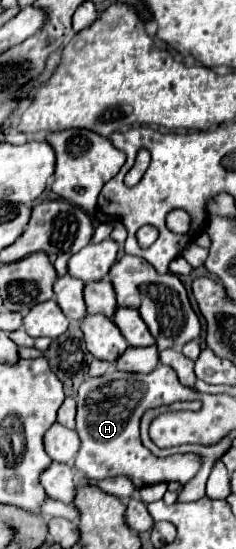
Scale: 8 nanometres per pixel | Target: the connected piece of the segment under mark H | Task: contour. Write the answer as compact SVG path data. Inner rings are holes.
M157 365L151 373L121 373L121 371L107 371L103 377L95 377L95 379L87 379L83 381L83 385L79 387L79 395L77 395L77 435L81 439L81 449L75 457L75 469L79 469L87 479L107 479L111 475L127 475L127 479L131 479L135 483L137 489L145 487L145 485L153 485L153 483L171 483L177 481L181 485L189 483L201 467L201 459L195 453L177 453L177 455L169 455L169 457L155 457L147 447L143 447L141 439L139 439L139 419L141 415L151 409L151 407L159 407L159 405L169 405L173 401L195 401L199 399L199 391L183 387L175 375L175 371L167 365Z

